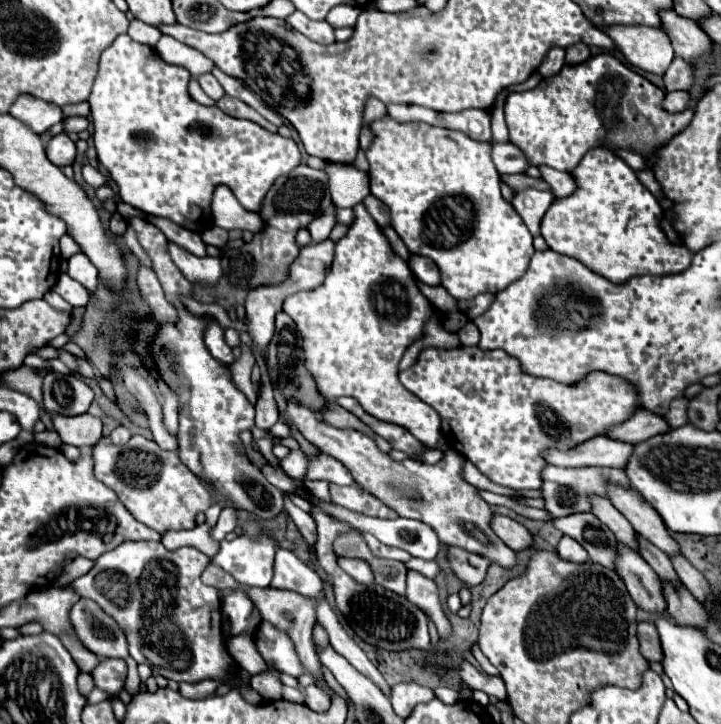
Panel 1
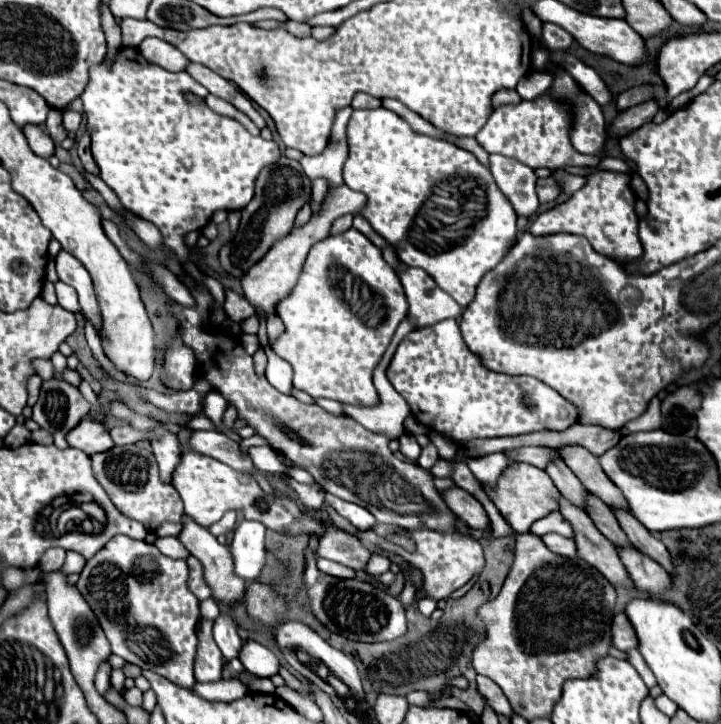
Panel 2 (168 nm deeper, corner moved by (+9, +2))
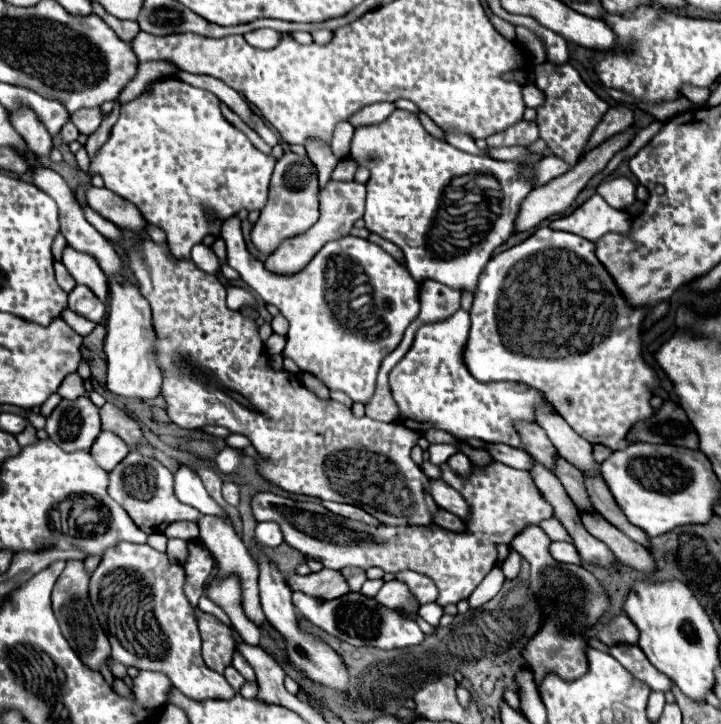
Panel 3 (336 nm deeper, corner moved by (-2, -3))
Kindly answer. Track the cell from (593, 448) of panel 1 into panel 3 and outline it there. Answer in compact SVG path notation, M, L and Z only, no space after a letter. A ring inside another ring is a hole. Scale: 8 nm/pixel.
M485 444L485 450L491 454L495 462L501 462L505 466L519 468L519 470L531 470L533 466L531 456L521 448L511 448L507 444Z

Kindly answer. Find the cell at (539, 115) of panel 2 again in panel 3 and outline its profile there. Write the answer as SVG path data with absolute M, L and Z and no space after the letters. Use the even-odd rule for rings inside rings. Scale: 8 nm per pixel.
M517 122L503 132L497 132L487 138L487 146L529 146L539 138L539 128L535 122Z

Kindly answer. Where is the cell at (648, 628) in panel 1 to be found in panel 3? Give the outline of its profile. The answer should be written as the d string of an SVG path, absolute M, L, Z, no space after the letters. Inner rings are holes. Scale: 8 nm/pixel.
M619 614L609 624L605 624L603 628L599 628L597 640L601 640L607 646L613 646L613 644L619 644L619 642L637 644L639 632L637 632L635 624L625 614Z

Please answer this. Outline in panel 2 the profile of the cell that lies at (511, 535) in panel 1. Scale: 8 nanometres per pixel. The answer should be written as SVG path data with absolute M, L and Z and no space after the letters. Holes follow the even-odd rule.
M454 487L454 489L448 489L442 493L448 507L462 519L466 521L472 529L478 529L482 533L490 531L492 523L490 523L490 517L488 513L484 511L484 507L480 505L480 501L476 501L468 491L460 489L460 487Z

